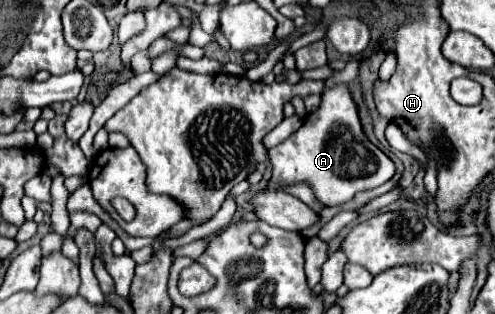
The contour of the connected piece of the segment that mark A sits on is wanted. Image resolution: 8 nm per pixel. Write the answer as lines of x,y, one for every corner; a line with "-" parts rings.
345,83
325,89
319,109
309,113
291,137
269,149
267,157
273,171
265,191
279,191
283,185
307,183
315,197
327,207
341,205
353,199
357,191
379,187
395,175
393,161
363,133
357,103

